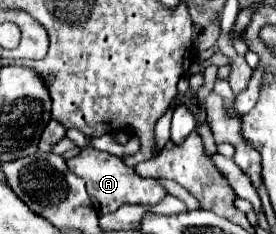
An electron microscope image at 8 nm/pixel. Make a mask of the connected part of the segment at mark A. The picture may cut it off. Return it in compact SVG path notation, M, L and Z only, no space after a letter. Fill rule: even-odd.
M86 148L82 150L80 156L70 158L66 164L70 172L74 172L86 182L88 196L100 216L106 212L116 212L122 204L158 204L168 194L160 182L150 178L140 178L134 172L134 168L126 168L118 156L110 156L108 152Z

